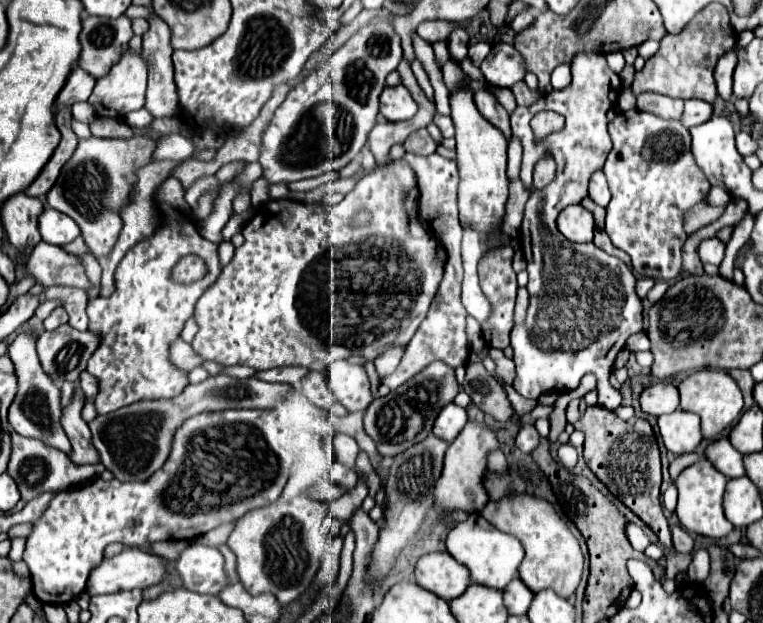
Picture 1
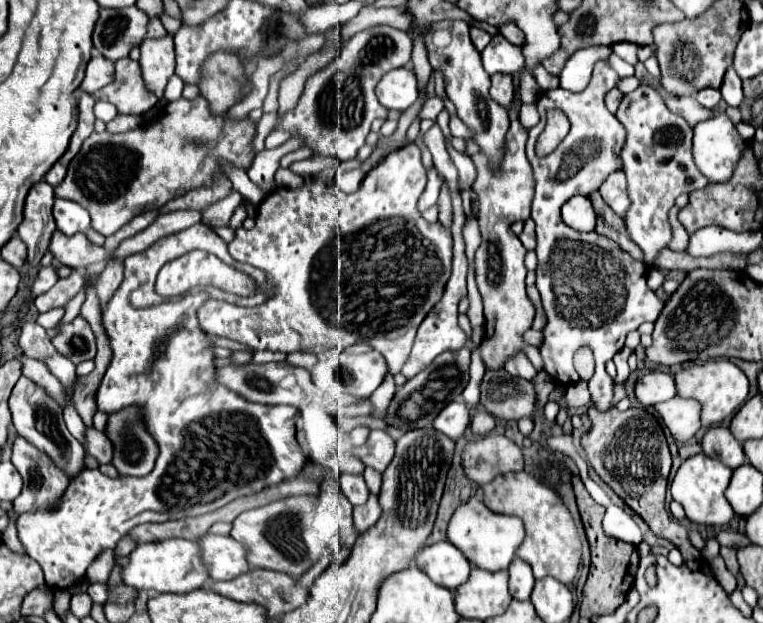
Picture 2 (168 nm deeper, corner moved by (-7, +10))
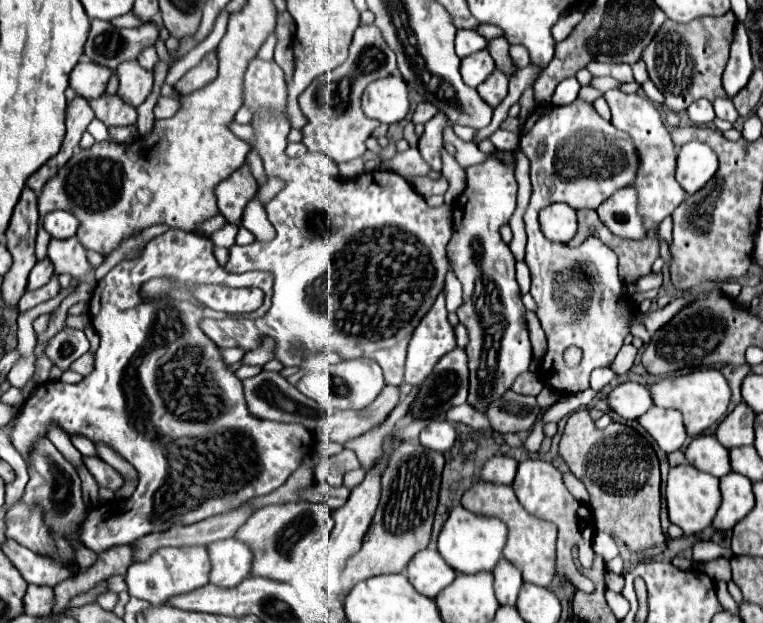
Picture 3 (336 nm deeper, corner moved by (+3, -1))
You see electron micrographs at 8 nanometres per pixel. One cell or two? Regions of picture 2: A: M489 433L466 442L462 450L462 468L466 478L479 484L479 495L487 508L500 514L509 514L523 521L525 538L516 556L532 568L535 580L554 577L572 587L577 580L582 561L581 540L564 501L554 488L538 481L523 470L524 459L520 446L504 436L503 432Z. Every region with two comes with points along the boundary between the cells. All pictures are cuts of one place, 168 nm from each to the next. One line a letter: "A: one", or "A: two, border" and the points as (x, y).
A: two, border (522, 470), (504, 472), (480, 486)

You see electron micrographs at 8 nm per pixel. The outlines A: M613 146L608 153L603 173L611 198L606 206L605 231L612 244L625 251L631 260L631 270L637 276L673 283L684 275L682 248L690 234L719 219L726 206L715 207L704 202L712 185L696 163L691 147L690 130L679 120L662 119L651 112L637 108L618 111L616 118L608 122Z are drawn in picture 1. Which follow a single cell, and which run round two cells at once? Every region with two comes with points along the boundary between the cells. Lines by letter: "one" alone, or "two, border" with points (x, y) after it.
A: two, border (703, 202), (694, 204), (684, 216), (683, 228), (689, 235)

